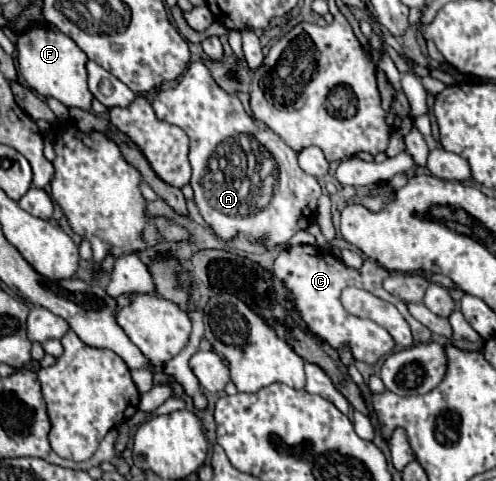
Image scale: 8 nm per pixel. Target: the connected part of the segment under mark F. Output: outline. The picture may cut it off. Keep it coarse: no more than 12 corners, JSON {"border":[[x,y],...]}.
{"border":[[51,26],[18,36],[31,90],[91,110],[87,56]]}

